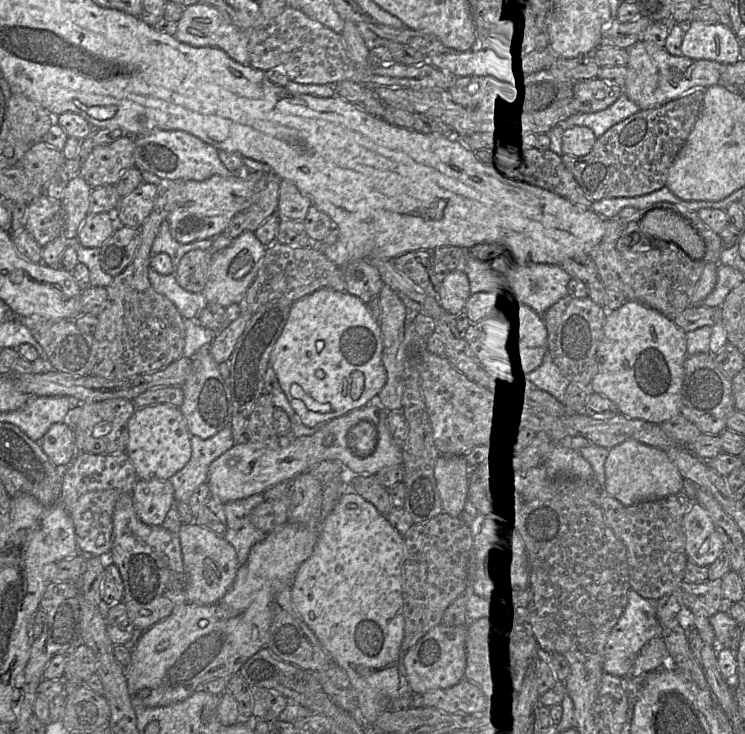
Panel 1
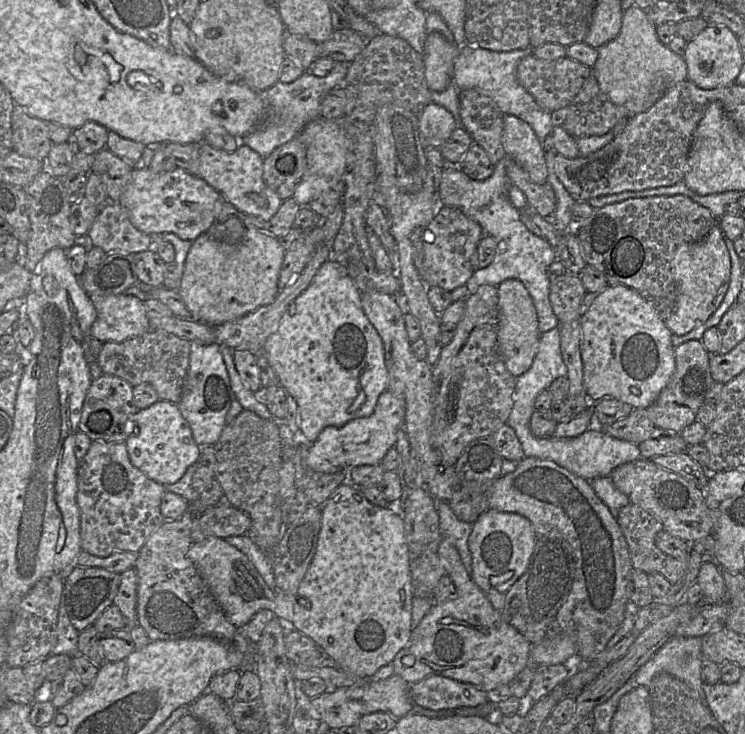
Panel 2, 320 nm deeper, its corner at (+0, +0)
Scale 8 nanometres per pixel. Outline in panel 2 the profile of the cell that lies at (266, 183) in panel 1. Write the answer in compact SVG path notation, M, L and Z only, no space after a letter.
M298 134L264 159L263 179L284 201L292 197L306 166L306 148Z

